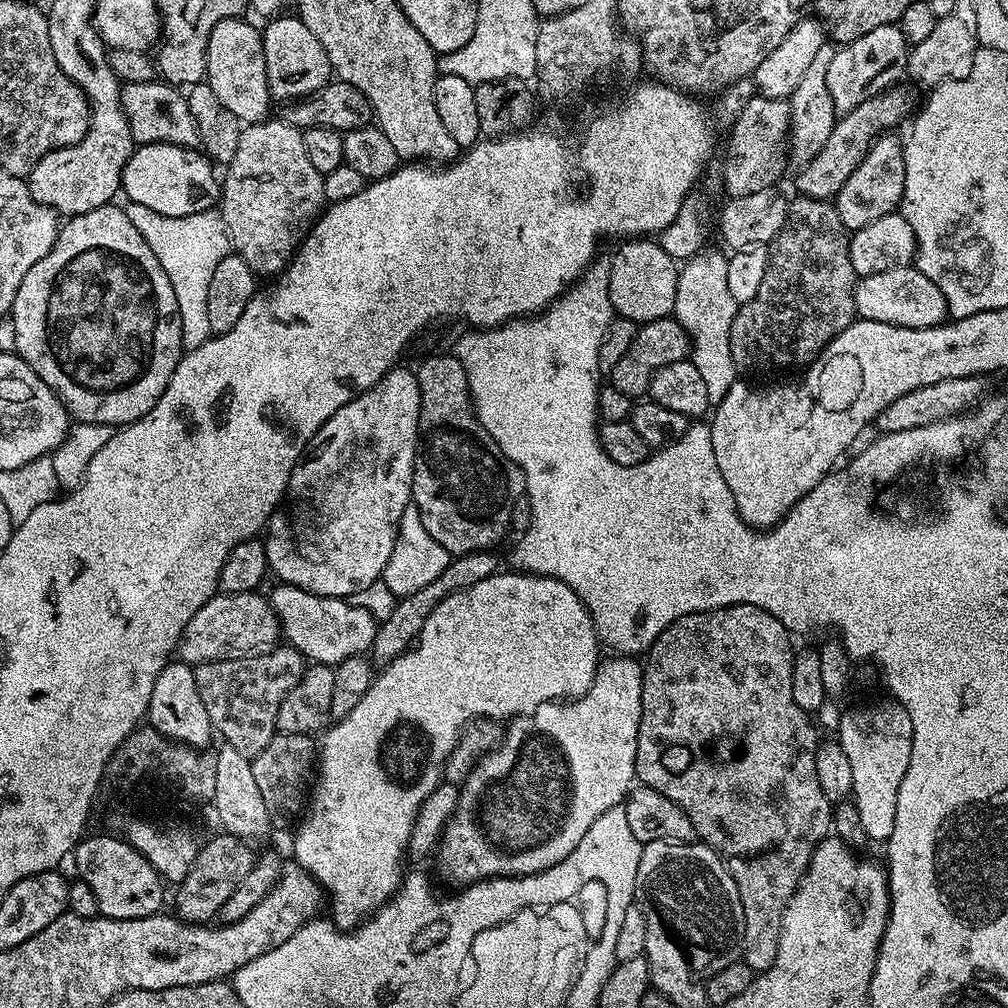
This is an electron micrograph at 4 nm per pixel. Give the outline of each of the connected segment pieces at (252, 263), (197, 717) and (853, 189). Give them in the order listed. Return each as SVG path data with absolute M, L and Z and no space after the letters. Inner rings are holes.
M267 118L249 124L238 138L238 150L226 165L222 176L222 191L218 201L220 217L228 227L228 243L235 255L242 257L246 266L257 277L272 278L288 267L289 260L296 255L297 248L304 243L304 237L312 229L325 207L324 176L310 162L306 155L306 142L301 129L290 126L285 120Z
M169 662L158 674L154 681L154 690L150 690L150 702L146 720L151 727L158 729L167 740L177 744L187 744L190 748L204 750L209 747L212 736L214 740L214 729L210 722L210 714L206 714L206 705L202 702L202 694L198 694L198 682L196 681L196 669L191 664L183 662Z
M891 131L877 138L870 146L866 158L862 158L850 178L846 178L846 186L842 186L842 190L838 190L834 197L838 218L842 218L842 226L849 233L856 232L883 215L890 215L899 209L906 186L906 158L904 140L896 135L895 131Z

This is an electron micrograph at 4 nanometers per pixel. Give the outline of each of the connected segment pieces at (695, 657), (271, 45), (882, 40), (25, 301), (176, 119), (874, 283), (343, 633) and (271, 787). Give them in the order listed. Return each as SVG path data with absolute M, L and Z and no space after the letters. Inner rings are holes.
M735 604L729 608L713 608L710 612L691 612L688 616L679 616L648 649L643 661L642 671L642 714L638 722L638 742L636 743L636 780L643 787L658 790L678 805L690 818L693 833L709 848L713 848L724 859L734 882L738 886L738 898L742 902L744 915L744 947L742 959L752 967L753 973L759 974L770 970L776 964L778 938L782 926L782 914L796 892L797 886L808 869L814 850L829 835L832 828L834 804L827 800L819 786L818 771L815 769L815 756L818 747L818 728L804 712L798 702L794 702L792 689L792 671L794 670L793 637L782 622L766 610L749 604Z
M277 14L263 25L262 50L265 51L266 82L269 94L276 102L303 100L305 96L314 96L321 92L333 79L330 58L322 50L322 42L310 34L310 26L300 20L299 15L284 16Z
M883 24L862 38L837 47L826 70L826 86L830 86L830 99L834 101L837 117L850 114L854 106L862 106L862 102L899 85L906 76L909 51L910 46L896 24Z
M115 203L103 204L98 210L90 210L82 216L71 217L61 227L50 254L46 254L38 262L34 262L30 270L26 270L26 278L22 278L22 286L18 286L18 294L14 298L10 313L16 335L15 355L25 360L30 370L34 370L34 374L38 374L38 378L42 378L42 382L46 382L46 386L54 390L56 397L64 403L64 409L68 411L69 417L75 418L82 424L94 422L123 426L150 414L150 410L154 410L156 400L162 398L185 351L182 342L182 322L176 313L178 298L174 298L174 286L170 286L170 278L166 278L166 270L162 270L158 258L154 258L154 250L150 250L146 238L142 238L142 234L138 234L138 229L134 227L134 222L130 222L127 211L123 207L116 207Z
M138 82L124 84L120 89L120 101L130 122L133 141L142 144L177 144L183 148L196 148L200 142L198 126L185 93L167 82Z
M913 265L896 267L861 277L855 288L855 308L863 320L886 322L910 329L932 328L945 323L948 303L935 282Z
M280 582L275 586L277 588L273 590L272 596L270 595L270 603L277 620L280 622L283 639L288 639L285 641L291 647L297 648L304 656L305 661L335 666L351 656L365 655L371 649L378 621L362 606L352 604L351 599L348 598L310 594L293 584Z
M278 734L270 742L270 746L262 750L262 754L251 757L258 791L266 801L266 810L270 814L273 825L280 826L292 819L295 821L305 811L310 781L318 764L318 744L314 741L312 736Z

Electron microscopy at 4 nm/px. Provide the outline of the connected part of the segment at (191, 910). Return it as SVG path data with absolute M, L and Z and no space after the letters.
M219 834L213 840L204 840L200 845L200 852L194 858L194 866L190 866L190 874L182 878L180 884L175 885L176 909L175 915L179 919L190 923L203 925L212 922L224 911L226 902L238 890L238 882L250 874L256 864L257 853L252 852L253 845L236 836Z

